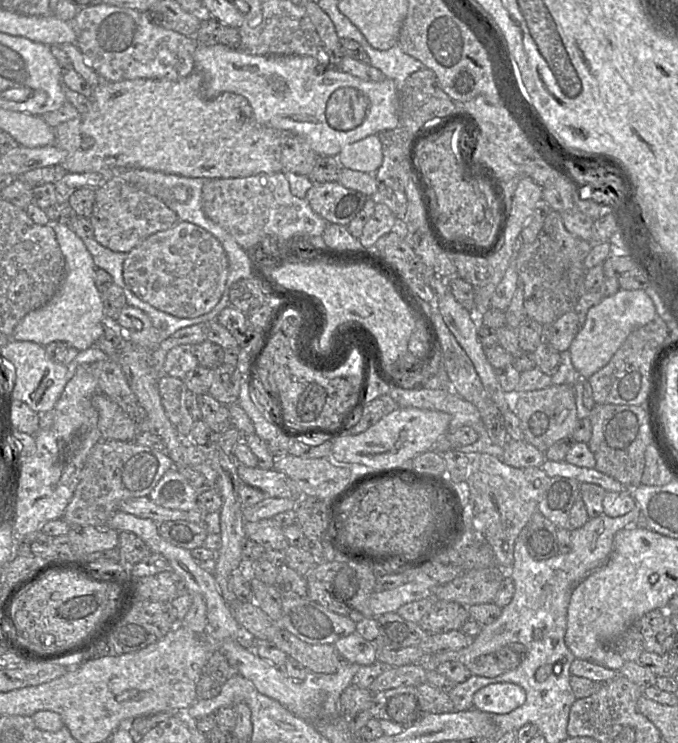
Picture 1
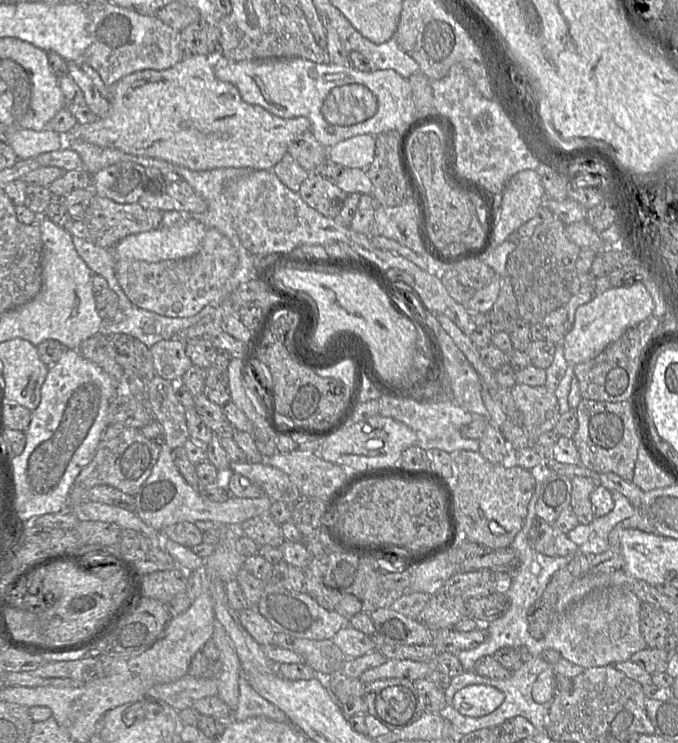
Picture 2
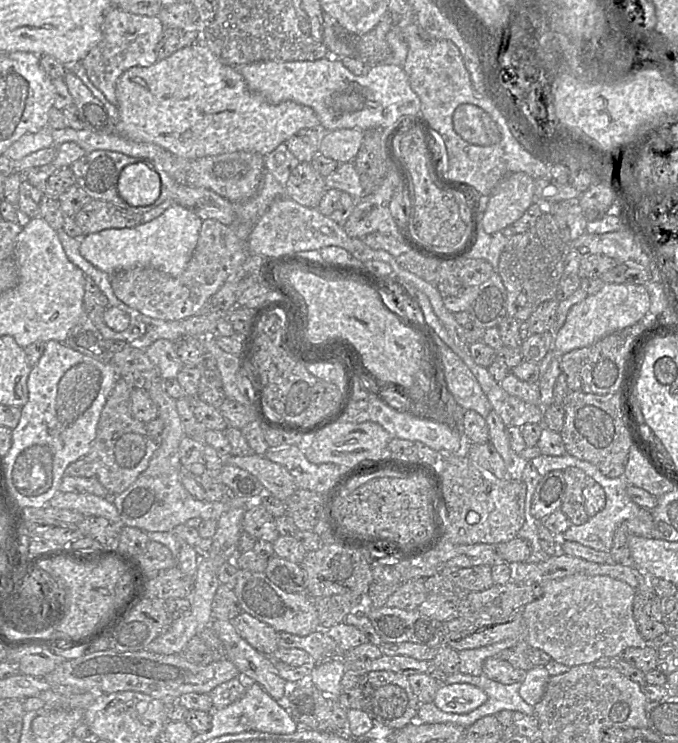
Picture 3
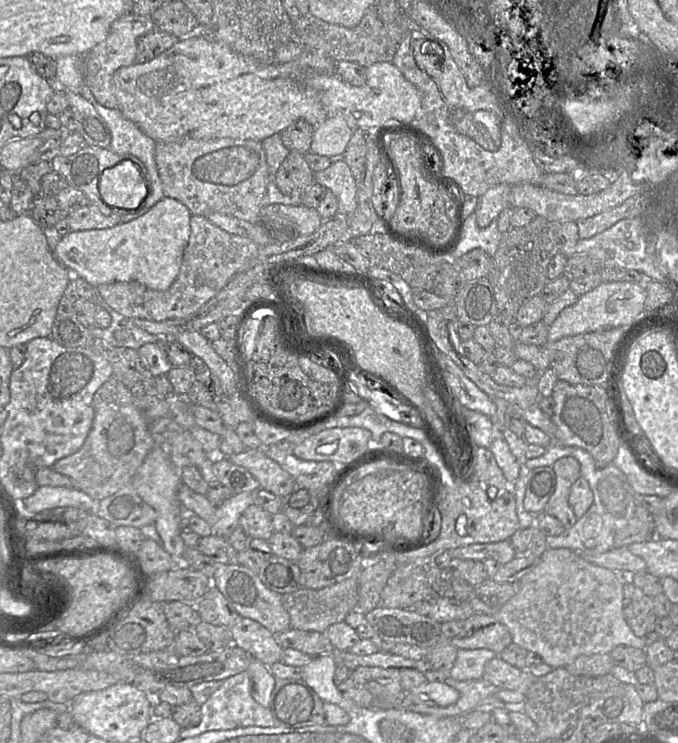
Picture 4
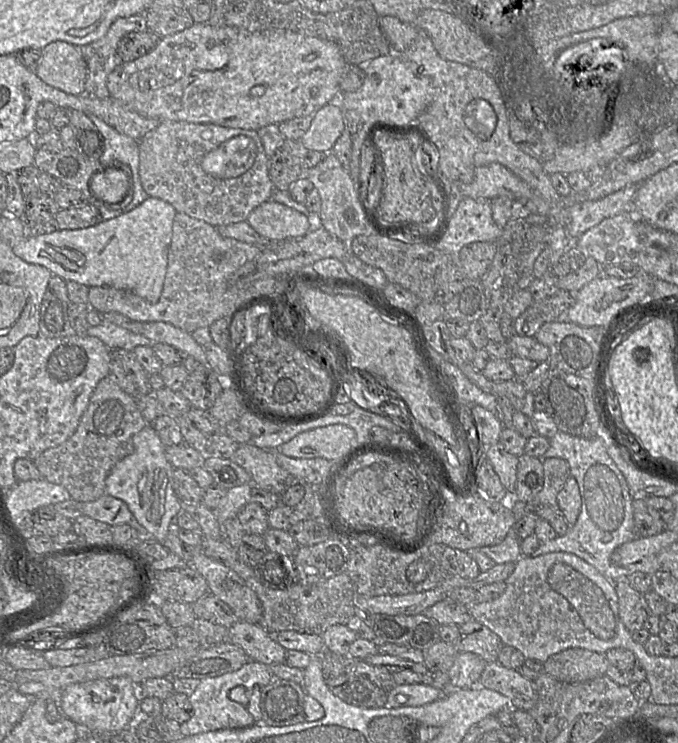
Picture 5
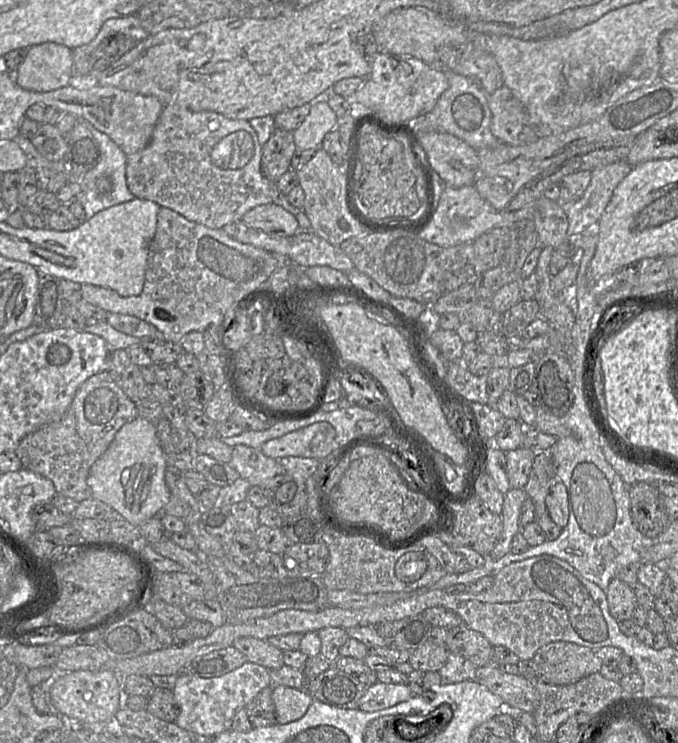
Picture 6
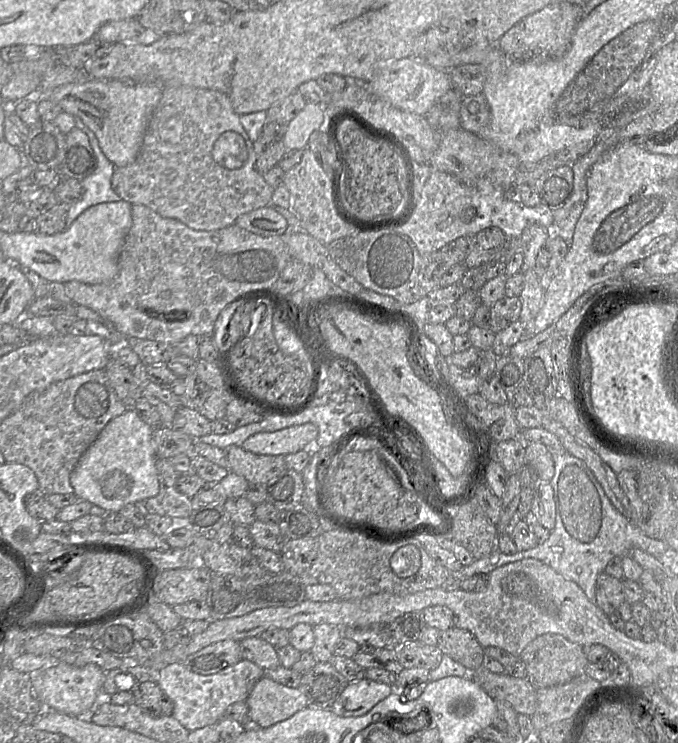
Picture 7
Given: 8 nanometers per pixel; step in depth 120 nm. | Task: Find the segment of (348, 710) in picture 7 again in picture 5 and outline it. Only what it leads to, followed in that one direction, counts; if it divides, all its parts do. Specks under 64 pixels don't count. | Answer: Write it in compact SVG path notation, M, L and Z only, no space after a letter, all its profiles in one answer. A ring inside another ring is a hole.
M423 683L395 685L387 696L384 707L421 706L440 698L442 691Z

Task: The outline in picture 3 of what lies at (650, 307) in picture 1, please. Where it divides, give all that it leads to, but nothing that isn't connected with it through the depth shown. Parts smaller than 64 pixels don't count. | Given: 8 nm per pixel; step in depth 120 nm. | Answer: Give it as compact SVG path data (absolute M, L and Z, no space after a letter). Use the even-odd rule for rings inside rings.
M604 283L600 291L587 295L570 308L563 326L554 335L554 356L561 358L574 349L591 346L609 334L637 323L647 314L649 307L650 296L645 285Z

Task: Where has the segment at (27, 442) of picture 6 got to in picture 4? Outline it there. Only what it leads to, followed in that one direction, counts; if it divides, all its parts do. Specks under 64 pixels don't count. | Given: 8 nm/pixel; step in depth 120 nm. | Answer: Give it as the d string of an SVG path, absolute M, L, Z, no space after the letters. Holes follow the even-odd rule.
M114 377L108 379L93 397L94 419L92 427L83 446L74 454L61 458L53 465L53 469L72 480L72 487L81 490L94 500L102 500L113 495L132 479L143 463L147 454L155 447L147 421L135 406L135 397L131 391Z

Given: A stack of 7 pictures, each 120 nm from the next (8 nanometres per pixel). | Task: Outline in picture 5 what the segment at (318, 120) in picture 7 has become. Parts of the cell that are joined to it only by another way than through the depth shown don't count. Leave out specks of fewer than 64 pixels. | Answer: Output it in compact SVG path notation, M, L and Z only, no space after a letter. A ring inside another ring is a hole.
M330 102L314 113L309 129L299 141L307 150L328 153L344 130L342 108L338 102Z

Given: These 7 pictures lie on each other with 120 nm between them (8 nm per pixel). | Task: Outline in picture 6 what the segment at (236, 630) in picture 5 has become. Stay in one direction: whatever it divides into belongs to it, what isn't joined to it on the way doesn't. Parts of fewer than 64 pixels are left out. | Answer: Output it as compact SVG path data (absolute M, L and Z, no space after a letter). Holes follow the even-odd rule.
M244 637L233 644L246 660L265 667L268 670L281 668L284 665L283 651L269 643L268 640Z

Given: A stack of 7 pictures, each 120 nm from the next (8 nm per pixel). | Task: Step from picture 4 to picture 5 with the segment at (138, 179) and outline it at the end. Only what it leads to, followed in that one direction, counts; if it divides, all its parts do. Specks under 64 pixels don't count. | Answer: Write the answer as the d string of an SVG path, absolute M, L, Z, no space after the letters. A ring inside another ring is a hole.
M107 167L93 175L90 189L96 198L108 209L121 209L133 198L130 177L122 169Z

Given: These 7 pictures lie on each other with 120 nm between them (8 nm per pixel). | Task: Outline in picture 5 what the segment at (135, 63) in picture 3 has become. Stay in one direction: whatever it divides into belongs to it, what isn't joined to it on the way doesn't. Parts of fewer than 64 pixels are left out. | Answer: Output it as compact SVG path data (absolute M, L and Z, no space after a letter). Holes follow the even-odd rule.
M144 14L118 18L101 39L81 47L81 52L86 54L86 94L100 99L110 97L107 77L118 66L117 47L119 41L130 32L147 31Z

